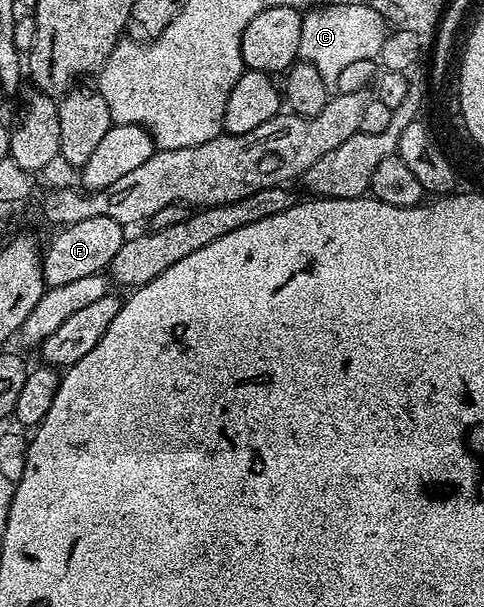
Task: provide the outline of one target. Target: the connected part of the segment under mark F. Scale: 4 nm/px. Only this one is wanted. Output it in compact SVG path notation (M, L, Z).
M100 216L99 218L83 218L83 222L66 224L61 232L43 248L41 269L46 285L50 288L63 286L67 282L75 282L79 278L87 278L87 274L104 273L109 267L111 258L119 254L119 246L127 239L126 229L115 218Z

